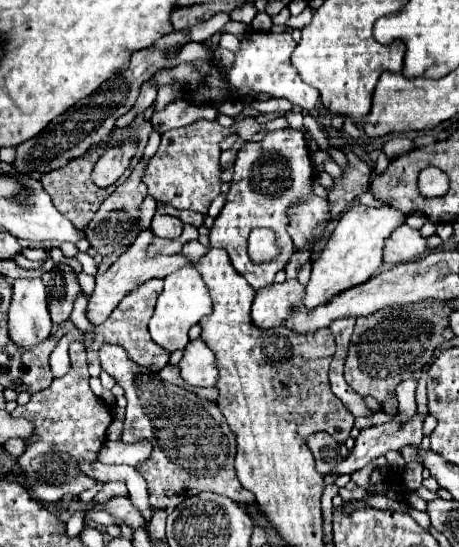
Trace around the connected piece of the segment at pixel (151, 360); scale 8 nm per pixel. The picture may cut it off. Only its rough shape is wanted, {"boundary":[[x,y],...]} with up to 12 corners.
{"boundary":[[164,279],[130,291],[112,315],[93,329],[94,377],[98,351],[122,345],[128,357],[152,371],[168,365],[146,331]]}

